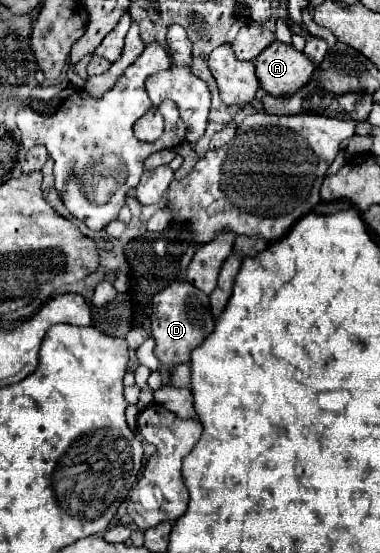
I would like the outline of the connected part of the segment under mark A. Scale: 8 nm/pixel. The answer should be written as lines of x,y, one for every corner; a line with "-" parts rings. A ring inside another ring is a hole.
275,40
257,56
255,74
269,96
293,96
309,82
313,62
293,46

